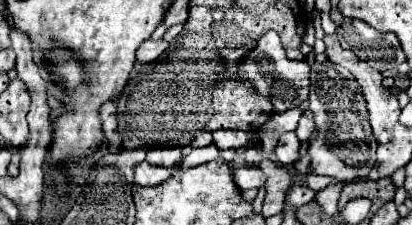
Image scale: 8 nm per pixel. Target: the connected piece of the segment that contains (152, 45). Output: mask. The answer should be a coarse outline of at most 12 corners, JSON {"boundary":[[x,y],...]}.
{"boundary":[[145,40],[137,62],[153,62],[169,48],[165,40]]}

